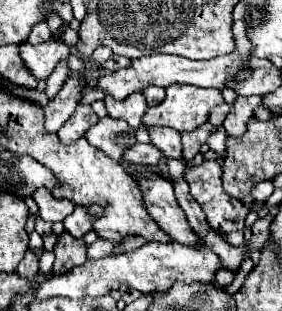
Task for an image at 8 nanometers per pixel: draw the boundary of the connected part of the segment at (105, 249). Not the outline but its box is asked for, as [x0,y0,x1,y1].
[87,238,115,259]

